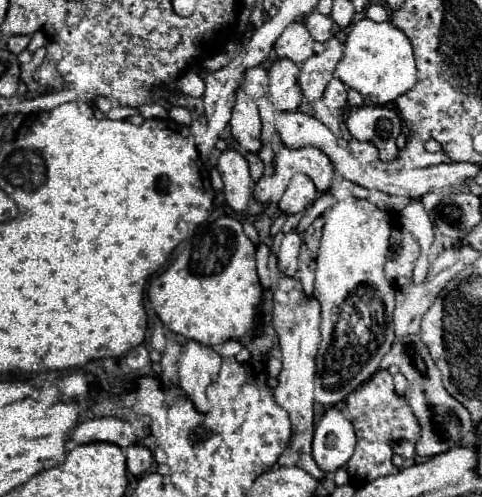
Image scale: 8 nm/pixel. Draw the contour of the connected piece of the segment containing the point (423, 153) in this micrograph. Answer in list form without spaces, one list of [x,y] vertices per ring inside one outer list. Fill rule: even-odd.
[[[422,143],[420,145],[406,145],[400,151],[400,157],[404,161],[404,167],[430,167],[430,165],[440,165],[440,163],[448,163],[450,159],[438,151],[438,153],[428,153]]]

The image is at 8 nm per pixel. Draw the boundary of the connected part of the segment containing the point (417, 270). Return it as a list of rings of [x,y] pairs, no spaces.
[[[422,253],[422,255],[418,257],[418,261],[416,261],[412,281],[414,281],[414,283],[422,283],[422,279],[426,279],[426,273],[428,273],[428,257]]]

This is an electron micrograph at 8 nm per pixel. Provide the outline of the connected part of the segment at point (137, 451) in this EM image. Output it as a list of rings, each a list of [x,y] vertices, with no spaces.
[[[130,445],[126,449],[126,465],[132,475],[142,475],[142,473],[150,471],[152,463],[154,463],[154,457],[152,457],[150,449],[146,449],[142,445]]]

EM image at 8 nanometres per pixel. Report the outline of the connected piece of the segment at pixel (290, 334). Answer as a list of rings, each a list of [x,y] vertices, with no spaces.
[[[282,277],[282,285],[278,285],[274,293],[274,311],[272,311],[272,323],[278,333],[278,345],[282,351],[282,371],[276,377],[276,387],[274,387],[274,401],[284,407],[290,415],[292,421],[292,439],[278,459],[280,467],[294,465],[302,467],[306,473],[310,473],[314,479],[324,479],[324,471],[318,469],[318,465],[312,459],[312,435],[314,435],[314,357],[318,353],[318,343],[320,343],[320,303],[314,297],[306,297],[302,291],[302,285],[294,277]]]

